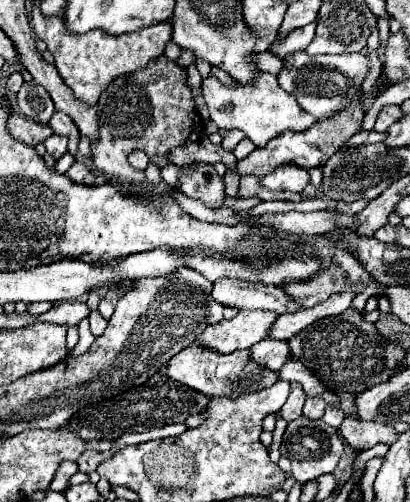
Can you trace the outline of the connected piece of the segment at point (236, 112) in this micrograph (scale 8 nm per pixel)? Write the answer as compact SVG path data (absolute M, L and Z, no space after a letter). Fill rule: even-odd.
M260 72L260 76L256 78L254 84L250 84L250 86L238 84L236 88L226 88L214 75L210 74L206 80L202 80L202 92L204 92L204 100L208 104L212 122L224 130L238 128L238 130L246 132L246 136L258 148L266 146L268 140L284 134L286 130L304 132L304 130L308 130L308 126L318 122L316 118L312 118L312 114L308 114L308 112L304 112L304 108L300 108L296 98L292 98L292 94L288 94L286 90L280 88L278 78L274 74ZM230 102L234 104L232 110L228 108Z

